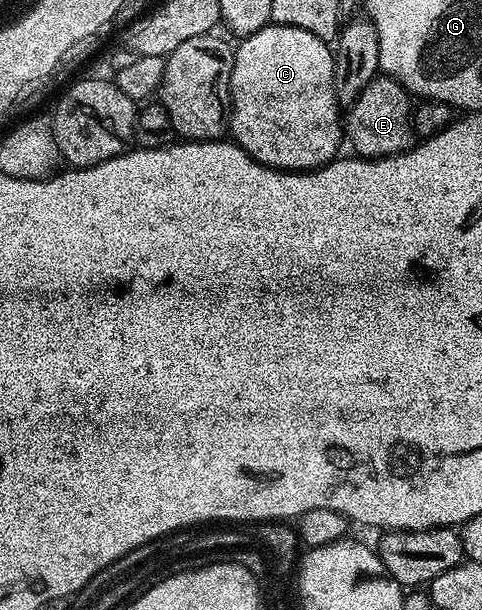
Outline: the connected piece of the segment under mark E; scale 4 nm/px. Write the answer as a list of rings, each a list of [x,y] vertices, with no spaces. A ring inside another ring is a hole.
[[[375,77],[345,114],[345,138],[360,158],[387,158],[413,145],[413,98],[396,80]]]

